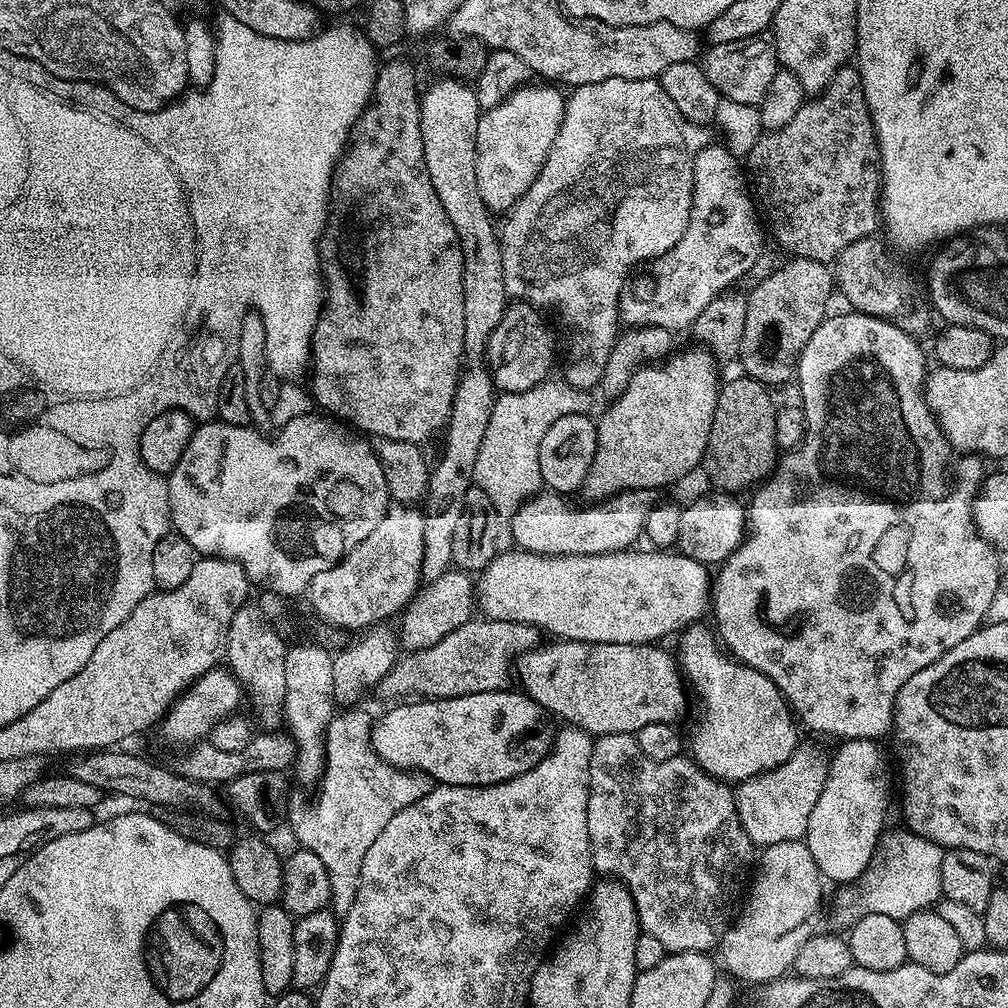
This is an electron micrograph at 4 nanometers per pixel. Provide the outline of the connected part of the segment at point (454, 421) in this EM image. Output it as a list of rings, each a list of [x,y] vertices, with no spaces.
[[[436,79],[440,80],[434,81],[428,89],[423,89],[420,98],[420,129],[426,170],[430,174],[434,194],[438,194],[438,202],[442,202],[442,208],[446,210],[454,226],[464,259],[464,358],[460,381],[456,383],[452,413],[449,414],[448,423],[442,432],[444,449],[441,450],[436,465],[435,462],[431,465],[428,491],[422,501],[424,546],[420,579],[425,585],[442,578],[442,574],[446,574],[453,567],[454,526],[458,526],[458,517],[462,515],[466,490],[473,487],[479,447],[482,446],[491,410],[498,397],[498,389],[492,382],[492,373],[485,363],[488,339],[510,307],[498,228],[497,225],[496,228],[492,225],[493,213],[482,202],[482,194],[478,194],[476,139],[482,110],[478,106],[476,90],[471,83],[463,80]]]

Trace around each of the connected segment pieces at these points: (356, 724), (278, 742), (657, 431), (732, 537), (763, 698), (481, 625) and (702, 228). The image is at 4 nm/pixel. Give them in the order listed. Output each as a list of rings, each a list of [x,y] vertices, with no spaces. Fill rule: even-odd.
[[[356,706],[332,717],[325,742],[325,768],[318,783],[320,793],[316,796],[316,805],[313,808],[293,807],[286,817],[287,823],[292,823],[292,832],[296,835],[297,845],[322,858],[322,866],[326,866],[330,874],[332,887],[330,911],[338,918],[343,918],[350,910],[350,906],[354,906],[354,898],[358,898],[362,862],[366,858],[366,850],[374,846],[374,838],[378,838],[378,834],[386,830],[386,822],[390,822],[390,818],[394,818],[398,810],[418,802],[418,798],[425,796],[434,787],[432,777],[417,774],[412,770],[393,768],[391,764],[387,764],[376,755],[376,751],[372,749],[374,720],[362,709],[363,707]]]
[[[266,730],[253,735],[252,740],[242,750],[218,750],[218,746],[214,746],[211,742],[197,742],[191,745],[187,752],[188,756],[182,757],[178,765],[180,775],[185,776],[190,782],[199,782],[204,786],[213,786],[212,784],[226,786],[242,774],[283,773],[284,768],[291,769],[296,758],[296,744],[292,737],[283,731]]]
[[[676,350],[663,361],[662,366],[652,362],[637,368],[630,382],[624,386],[624,393],[617,400],[611,401],[607,405],[609,408],[598,416],[594,462],[582,485],[585,501],[607,500],[609,496],[616,496],[619,492],[633,492],[636,488],[660,490],[663,484],[672,484],[701,467],[722,384],[720,380],[716,381],[717,361],[713,353],[708,350],[699,351]]]
[[[717,490],[709,491],[709,493],[698,497],[687,507],[683,507],[680,514],[679,538],[676,546],[681,555],[690,557],[700,564],[718,566],[727,560],[744,540],[747,529],[747,513],[743,503],[740,504],[735,495]]]
[[[694,623],[678,636],[678,667],[700,699],[700,717],[692,728],[690,756],[706,775],[716,780],[749,780],[789,760],[799,747],[798,726],[774,682],[733,659],[718,643],[713,629],[704,626]]]
[[[473,618],[467,620],[462,626],[458,626],[458,630],[450,630],[450,634],[446,634],[446,638],[434,642],[434,646],[418,648],[401,655],[395,666],[381,678],[378,692],[381,692],[386,699],[392,700],[388,702],[400,702],[405,698],[449,700],[455,696],[465,696],[466,694],[498,692],[509,687],[508,675],[510,677],[513,675],[516,661],[526,653],[533,652],[540,647],[541,643],[541,629],[529,624]]]
[[[709,143],[707,148],[704,148],[696,162],[694,164],[694,194],[692,195],[692,210],[690,222],[686,226],[686,234],[682,234],[682,238],[674,246],[674,250],[669,252],[666,256],[661,256],[659,260],[655,261],[651,265],[652,276],[640,276],[635,277],[634,283],[628,291],[625,291],[620,297],[620,320],[628,326],[635,326],[641,328],[647,324],[653,324],[654,326],[662,326],[663,328],[671,328],[673,330],[691,329],[693,322],[698,318],[698,314],[702,314],[702,310],[706,310],[706,306],[710,306],[710,302],[714,302],[714,298],[731,289],[741,278],[742,274],[746,274],[746,270],[750,270],[750,266],[754,265],[754,262],[762,253],[762,246],[760,246],[760,228],[762,232],[762,224],[758,219],[757,209],[754,207],[753,197],[750,195],[749,189],[746,187],[746,176],[738,165],[737,157],[733,156],[727,147],[721,146],[718,148],[716,143]]]

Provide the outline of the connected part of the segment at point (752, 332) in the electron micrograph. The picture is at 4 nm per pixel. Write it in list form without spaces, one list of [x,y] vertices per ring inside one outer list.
[[[792,258],[756,289],[747,293],[746,330],[742,330],[742,342],[738,349],[745,377],[762,382],[766,386],[773,386],[772,384],[784,384],[791,376],[793,379],[797,375],[800,352],[806,342],[810,342],[814,330],[818,330],[818,326],[826,319],[824,304],[831,302],[832,290],[834,294],[833,273],[824,272],[824,268],[825,265],[819,260]]]

